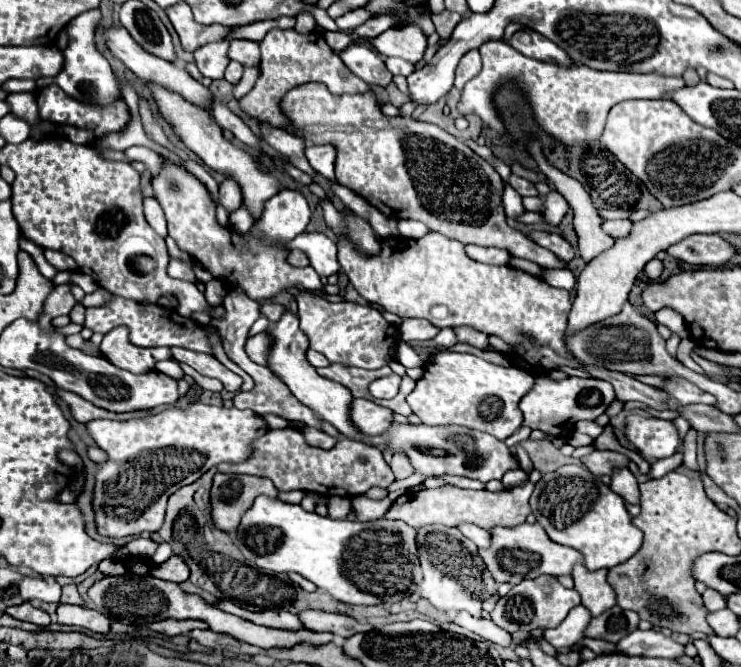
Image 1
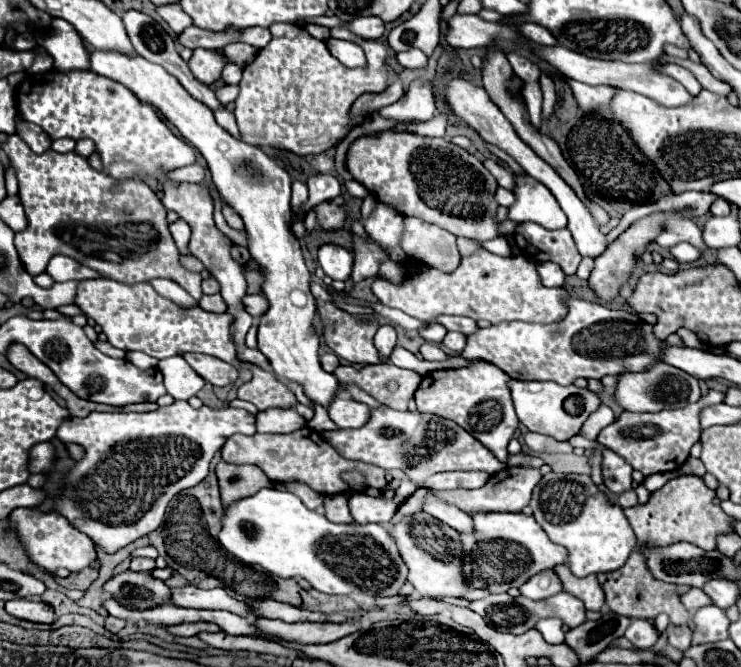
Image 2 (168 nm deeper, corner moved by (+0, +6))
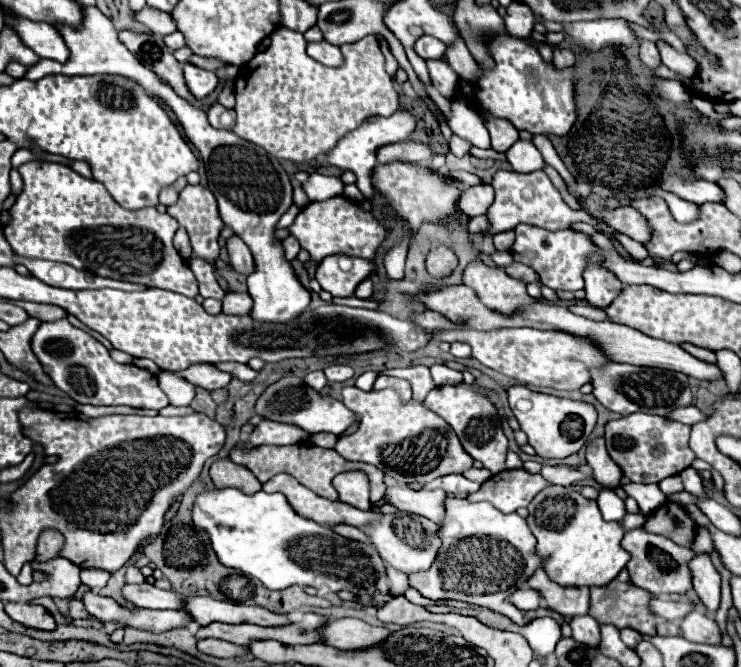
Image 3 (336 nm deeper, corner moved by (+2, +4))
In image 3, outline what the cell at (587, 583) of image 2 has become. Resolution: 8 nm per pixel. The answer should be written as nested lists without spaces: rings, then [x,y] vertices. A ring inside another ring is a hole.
[[[543,568],[529,578],[527,586],[541,592],[545,606],[563,616],[581,616],[589,612],[589,588],[561,588],[545,576]]]

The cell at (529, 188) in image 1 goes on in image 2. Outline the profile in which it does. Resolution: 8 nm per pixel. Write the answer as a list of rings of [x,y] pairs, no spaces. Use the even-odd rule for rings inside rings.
[[[485,160],[483,164],[485,164],[485,168],[493,174],[493,178],[497,180],[497,184],[499,184],[499,186],[509,188],[509,190],[511,190],[511,186],[513,186],[515,182],[513,182],[513,174],[511,174],[509,170],[505,170],[503,166],[499,166],[495,160]]]

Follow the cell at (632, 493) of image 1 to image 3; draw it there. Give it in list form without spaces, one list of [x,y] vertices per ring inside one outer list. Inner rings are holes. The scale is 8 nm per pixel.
[[[595,438],[587,444],[587,464],[593,468],[593,478],[605,488],[621,486],[621,470],[613,464],[613,458],[605,450],[605,440]]]

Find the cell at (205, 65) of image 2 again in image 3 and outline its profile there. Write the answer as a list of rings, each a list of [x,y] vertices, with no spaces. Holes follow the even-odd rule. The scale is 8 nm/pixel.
[[[187,62],[183,66],[183,72],[185,72],[185,82],[189,86],[189,90],[193,92],[195,98],[203,100],[207,94],[211,94],[215,90],[215,86],[219,84],[219,78],[215,72],[211,70],[203,70],[191,62]]]

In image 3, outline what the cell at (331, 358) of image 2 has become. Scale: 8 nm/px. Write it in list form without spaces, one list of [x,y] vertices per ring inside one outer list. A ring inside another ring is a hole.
[[[331,364],[323,372],[325,372],[329,382],[345,382],[345,380],[349,380],[353,376],[353,368],[345,366],[345,364]]]

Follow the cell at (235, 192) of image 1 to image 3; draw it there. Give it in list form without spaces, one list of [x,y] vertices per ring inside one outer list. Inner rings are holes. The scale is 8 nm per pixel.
[[[233,234],[229,240],[227,240],[227,250],[229,250],[229,262],[231,266],[237,270],[237,272],[243,272],[243,274],[249,274],[253,270],[253,256],[247,248],[247,244],[237,236]]]

